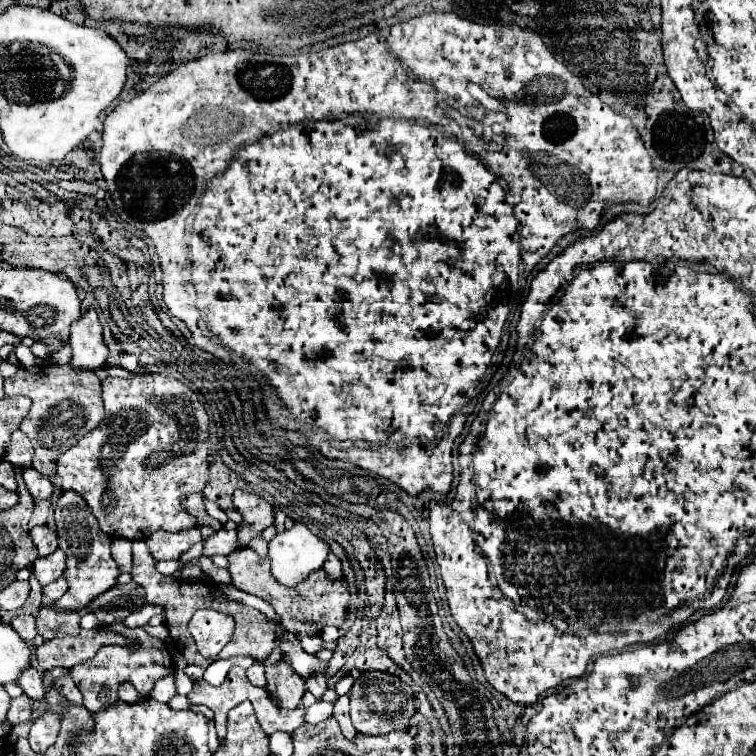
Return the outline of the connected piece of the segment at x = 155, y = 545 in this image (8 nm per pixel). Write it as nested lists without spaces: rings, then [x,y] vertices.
[[[199,528],[183,532],[153,532],[145,538],[145,544],[155,560],[179,560],[179,556],[197,542],[201,542]]]

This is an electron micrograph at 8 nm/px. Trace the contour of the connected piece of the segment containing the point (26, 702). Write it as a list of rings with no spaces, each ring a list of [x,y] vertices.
[[[23,694],[23,696],[11,700],[7,720],[9,720],[13,726],[17,726],[17,724],[21,724],[21,722],[27,722],[27,720],[31,718],[31,712],[33,712],[33,708],[31,708],[31,698]]]

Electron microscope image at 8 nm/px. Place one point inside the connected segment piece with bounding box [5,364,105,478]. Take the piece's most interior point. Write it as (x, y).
(65, 407)

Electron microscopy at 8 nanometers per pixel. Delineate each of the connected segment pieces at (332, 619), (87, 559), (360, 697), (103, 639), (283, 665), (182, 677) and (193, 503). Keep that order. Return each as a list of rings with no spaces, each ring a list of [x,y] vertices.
[[[243,548],[243,550],[233,552],[229,556],[229,568],[227,570],[231,572],[233,584],[237,588],[267,600],[277,610],[283,626],[289,632],[301,632],[301,634],[307,634],[307,636],[317,636],[317,634],[321,634],[323,626],[333,624],[333,626],[341,628],[341,624],[345,622],[347,604],[349,604],[347,584],[345,584],[345,580],[329,580],[323,570],[313,572],[303,584],[299,584],[295,588],[283,588],[283,584],[279,584],[271,576],[267,558],[265,558],[265,562],[259,562],[257,552],[251,550],[251,548]]]
[[[63,492],[55,506],[55,524],[59,548],[67,554],[67,570],[65,578],[69,582],[69,590],[51,604],[53,610],[61,612],[79,612],[83,610],[95,596],[113,588],[119,568],[115,568],[115,560],[111,558],[111,538],[101,532],[95,516],[87,508],[87,502],[77,492]]]
[[[365,672],[361,678],[355,680],[349,698],[351,698],[351,720],[361,734],[379,736],[393,730],[407,730],[409,720],[415,714],[413,690],[389,672]]]
[[[83,630],[79,636],[57,636],[55,640],[49,640],[49,642],[43,642],[35,652],[37,652],[37,662],[39,662],[39,668],[43,670],[43,672],[47,672],[47,670],[53,670],[53,668],[57,668],[57,666],[61,666],[61,668],[73,668],[75,664],[83,664],[83,662],[87,662],[87,660],[91,660],[95,654],[97,654],[97,648],[99,646],[103,646],[103,644],[107,644],[107,632],[103,632],[103,630]]]
[[[281,660],[277,666],[267,666],[265,678],[265,690],[277,700],[279,708],[293,710],[299,706],[305,694],[305,684],[303,678],[285,660]]]
[[[178,668],[175,669],[175,685],[177,693],[183,696],[187,696],[193,689],[193,681]]]
[[[191,494],[191,496],[183,496],[183,508],[187,514],[191,514],[195,520],[197,520],[197,526],[211,526],[213,530],[219,530],[223,528],[223,524],[215,518],[211,518],[207,512],[205,512],[205,506],[203,506],[203,498],[201,494]]]

